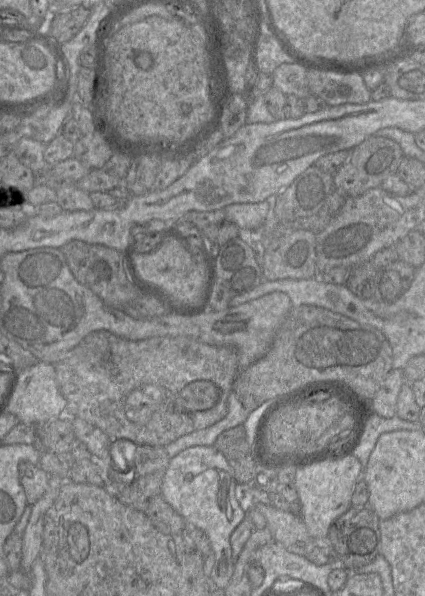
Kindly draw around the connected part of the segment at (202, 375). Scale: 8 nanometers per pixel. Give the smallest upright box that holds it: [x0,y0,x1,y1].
[54,330,238,447]

